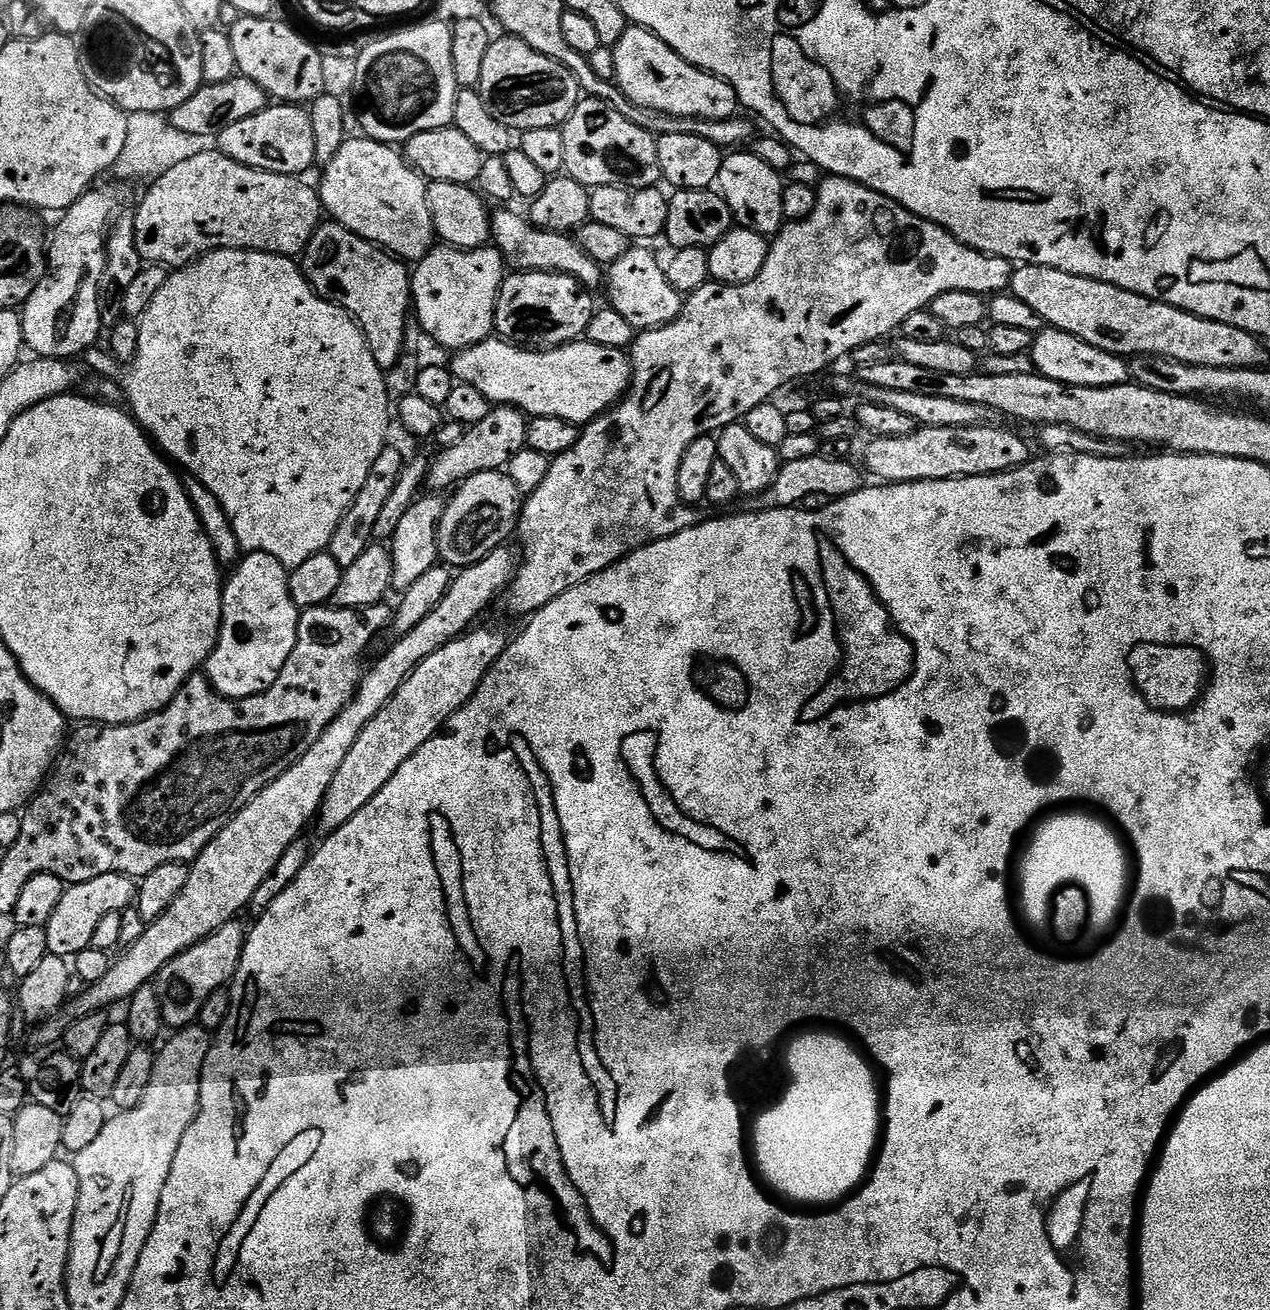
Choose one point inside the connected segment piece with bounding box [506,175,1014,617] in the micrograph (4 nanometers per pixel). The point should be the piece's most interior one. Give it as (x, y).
(850, 273)

